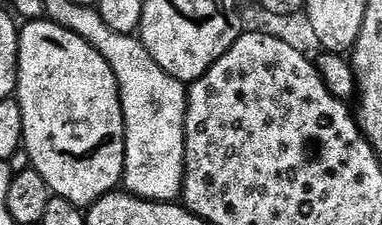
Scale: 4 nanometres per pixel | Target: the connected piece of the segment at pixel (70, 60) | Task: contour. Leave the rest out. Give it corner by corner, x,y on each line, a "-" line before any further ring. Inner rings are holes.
43,17
33,21
26,21
21,24
18,32
18,89
16,98
20,105
22,114
22,146
24,155
30,158
29,166
38,171
40,177
44,179
50,191
55,196
67,199
70,203
81,209
89,208
91,203
96,202
100,197
109,195
122,183
122,174
124,173
124,161
126,160
126,126
122,116
122,102
118,92
118,82
114,76
114,71
108,65
108,61
98,50
84,37
72,33
66,27

